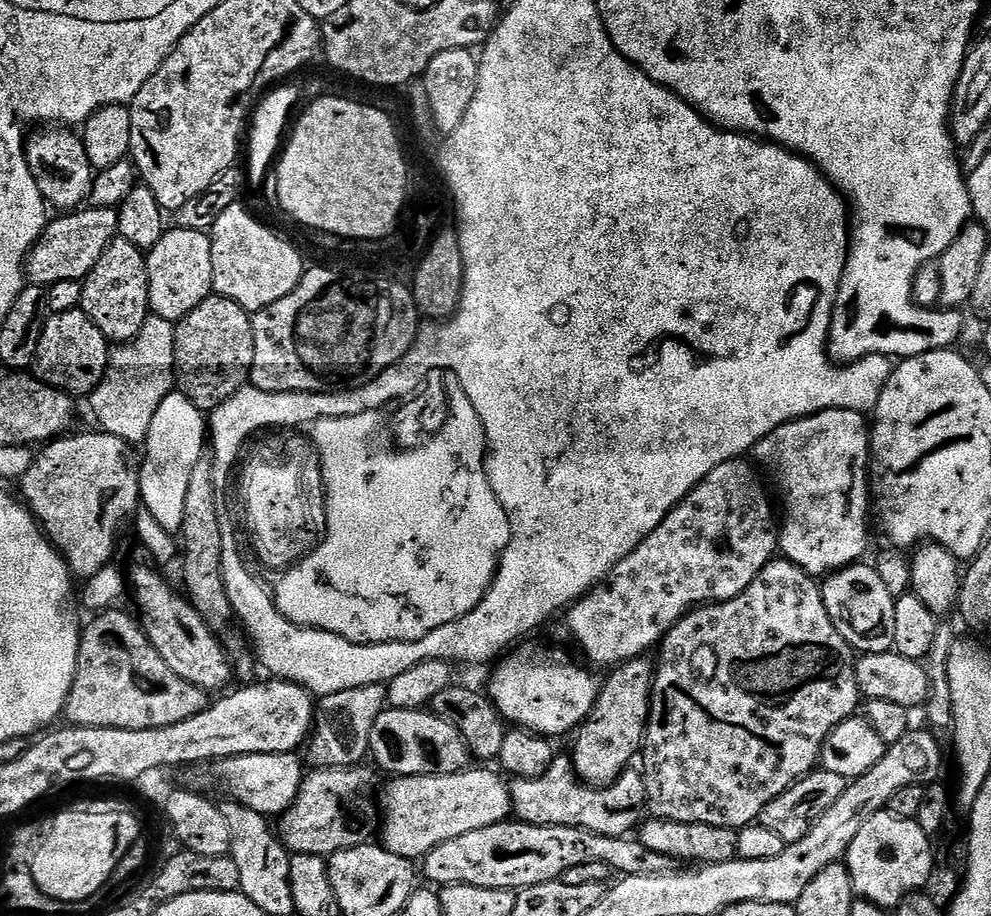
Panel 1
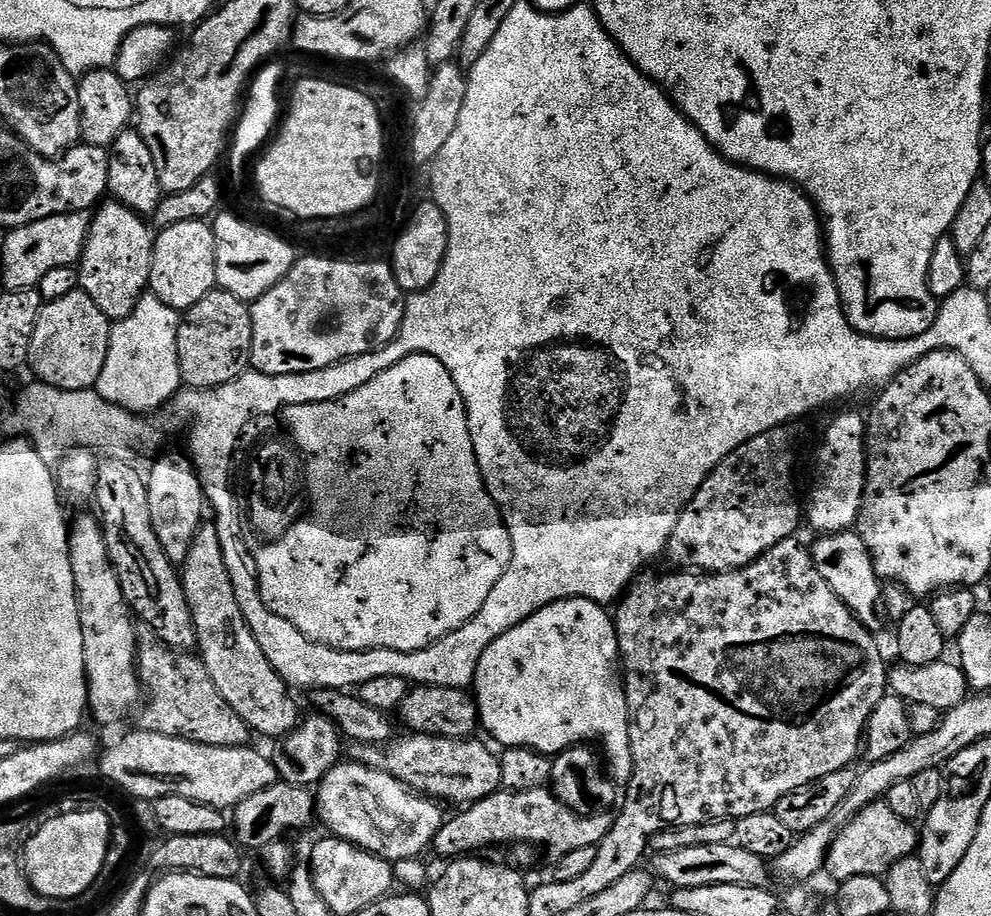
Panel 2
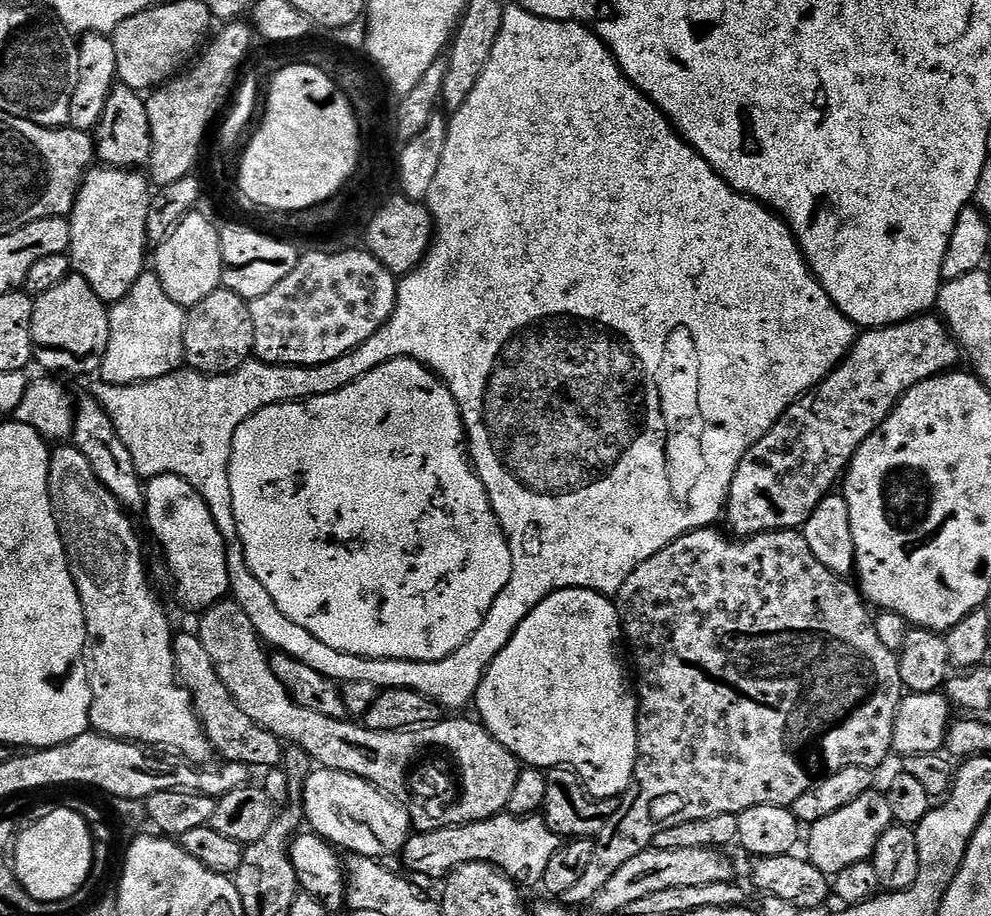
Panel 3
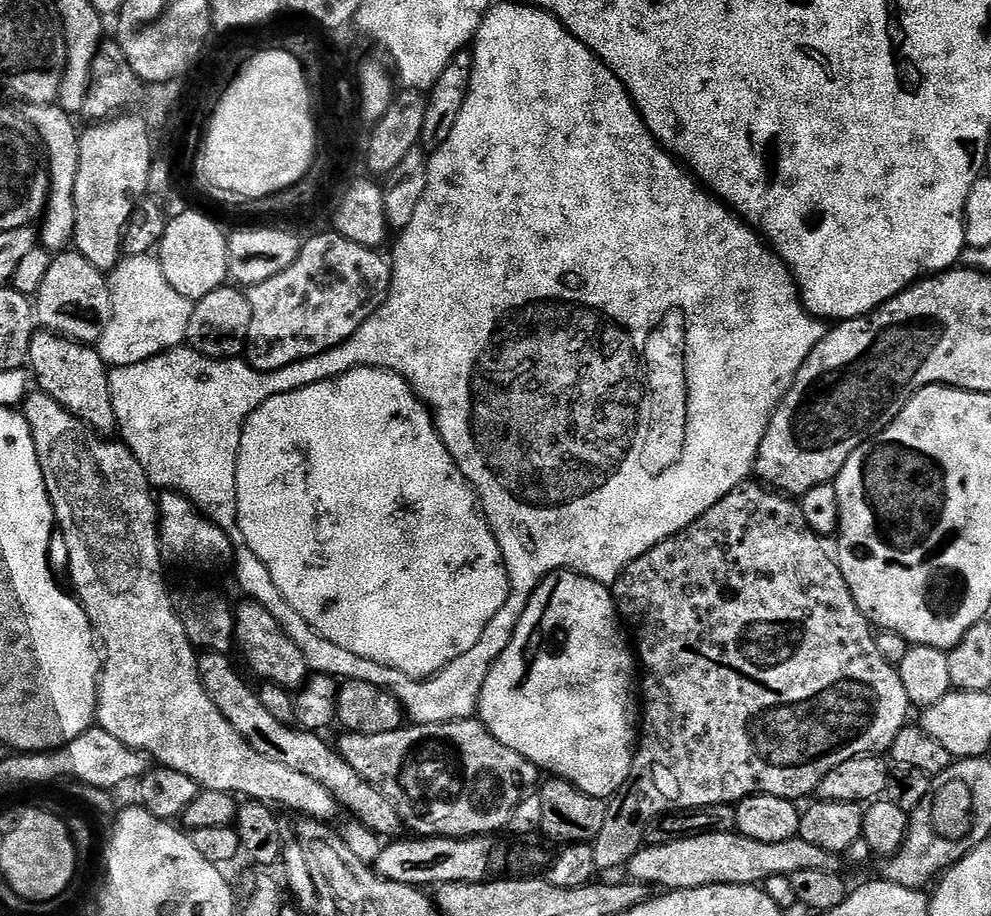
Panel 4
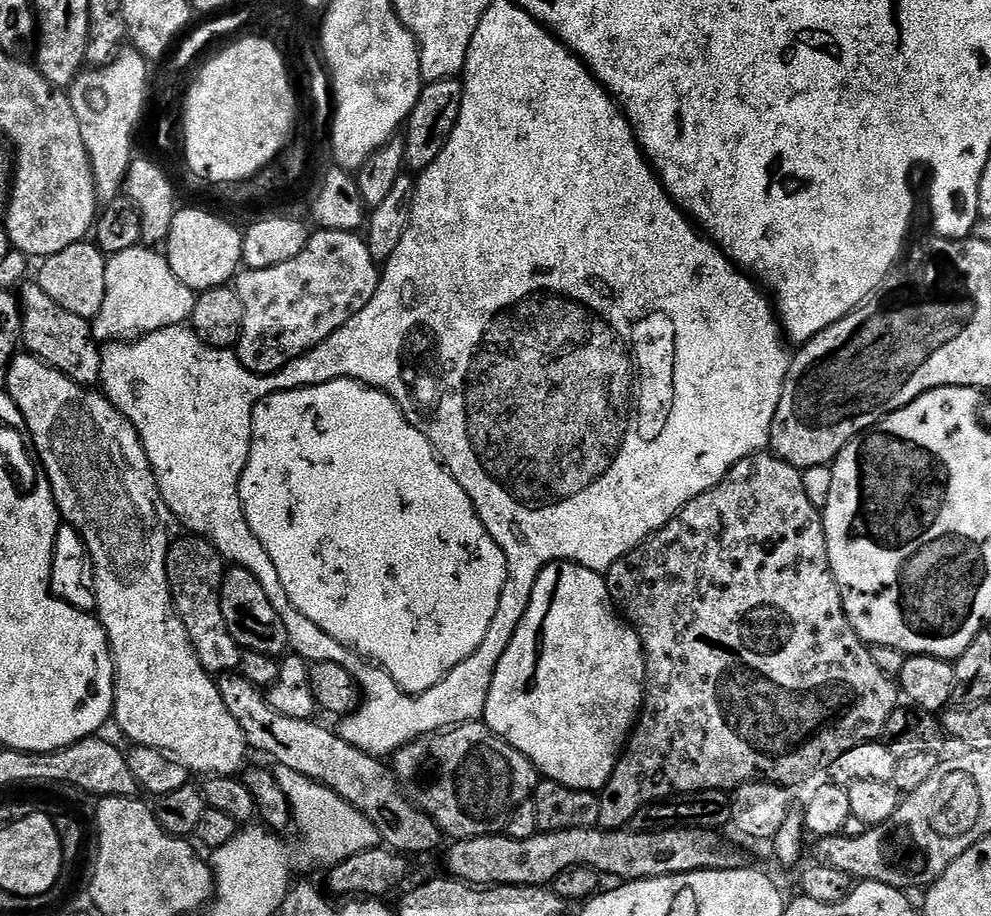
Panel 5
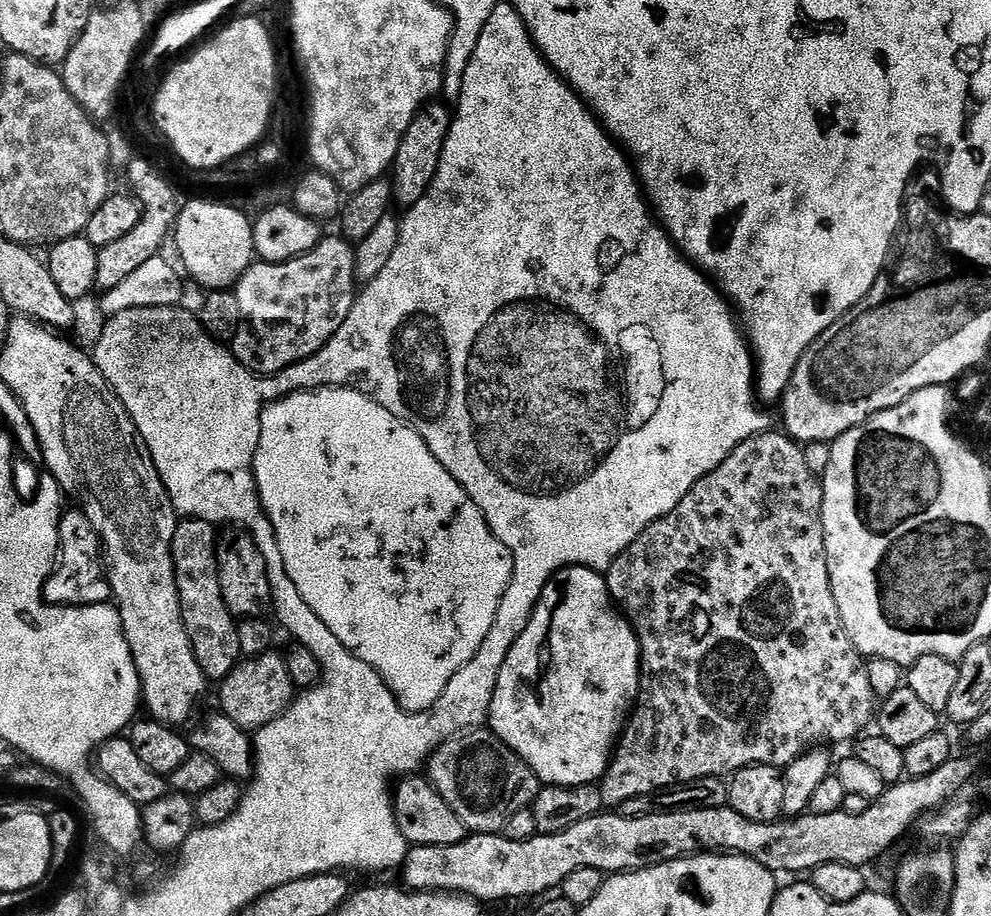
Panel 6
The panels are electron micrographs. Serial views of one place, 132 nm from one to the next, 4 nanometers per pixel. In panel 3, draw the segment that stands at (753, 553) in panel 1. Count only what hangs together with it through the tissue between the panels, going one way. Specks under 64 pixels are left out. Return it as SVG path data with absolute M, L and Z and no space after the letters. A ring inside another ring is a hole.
M936 314L915 316L901 324L861 331L848 355L836 365L822 383L811 392L799 396L774 422L774 426L738 462L730 482L726 503L726 520L737 537L757 536L759 532L783 532L803 529L814 514L818 502L837 487L852 463L852 456L870 438L870 434L886 420L894 406L920 380L951 372L962 360L962 349L952 339L947 324Z

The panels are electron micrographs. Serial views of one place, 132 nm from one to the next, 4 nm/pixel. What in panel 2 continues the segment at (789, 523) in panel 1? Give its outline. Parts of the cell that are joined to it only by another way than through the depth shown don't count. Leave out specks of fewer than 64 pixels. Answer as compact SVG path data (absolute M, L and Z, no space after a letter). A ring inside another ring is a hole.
M844 412L829 422L820 440L820 449L816 452L816 481L812 484L808 500L806 496L806 524L816 534L849 531L860 513L867 474L865 417L856 412Z

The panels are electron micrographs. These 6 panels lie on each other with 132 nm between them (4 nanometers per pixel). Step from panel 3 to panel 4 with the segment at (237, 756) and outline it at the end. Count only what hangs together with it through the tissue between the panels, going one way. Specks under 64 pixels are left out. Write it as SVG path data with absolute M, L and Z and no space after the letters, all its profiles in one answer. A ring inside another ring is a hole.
M201 651L196 662L206 694L214 702L214 706L222 710L226 722L230 722L230 726L234 726L234 730L238 730L238 734L242 734L242 738L246 738L246 742L250 742L250 746L254 746L254 750L262 754L262 758L283 762L284 765L290 766L290 770L298 770L298 774L307 774L309 778L314 778L314 782L322 782L322 786L326 786L326 790L334 794L341 809L349 808L356 815L353 817L377 836L399 837L402 832L402 821L398 810L394 810L390 798L386 798L386 794L379 788L363 780L358 770L354 770L354 766L350 766L333 745L331 748L323 740L325 738L323 735L297 730L291 724L278 722L278 718L274 718L274 714L270 714L266 706L262 706L257 689L251 688L228 665L228 659L229 657L222 652Z

